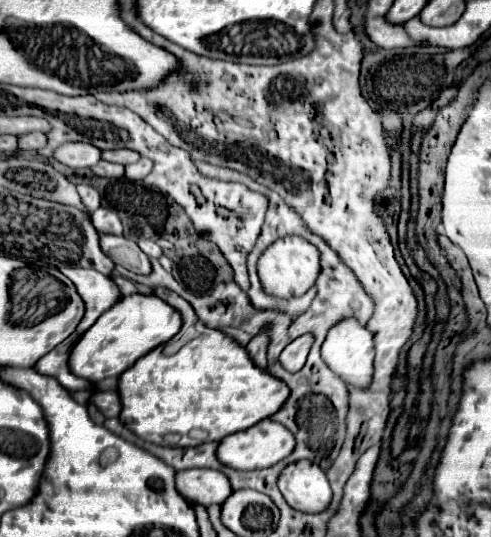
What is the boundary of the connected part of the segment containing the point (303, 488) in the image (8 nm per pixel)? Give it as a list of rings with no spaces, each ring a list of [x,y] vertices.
[[[309,460],[289,464],[279,476],[279,490],[291,508],[305,514],[319,514],[333,500],[325,472]]]

